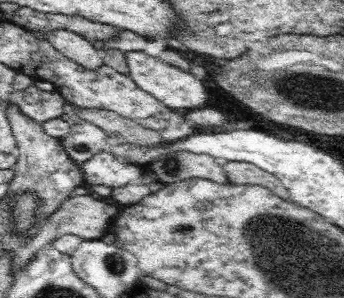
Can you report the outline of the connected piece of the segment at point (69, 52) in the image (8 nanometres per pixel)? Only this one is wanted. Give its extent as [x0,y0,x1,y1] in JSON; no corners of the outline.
[43,29,104,69]

